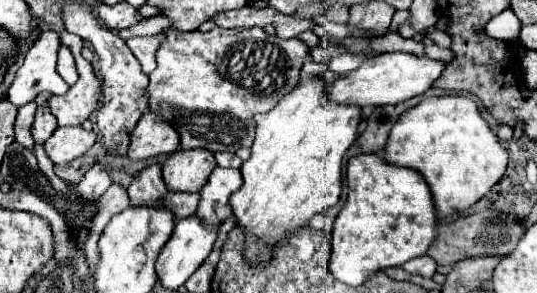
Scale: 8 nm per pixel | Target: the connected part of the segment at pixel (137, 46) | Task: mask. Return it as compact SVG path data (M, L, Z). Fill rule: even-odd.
M160 31L152 37L128 39L128 47L138 57L144 73L152 73L152 69L156 69L156 49L160 49L160 45L164 43L164 37L166 37L166 31Z

